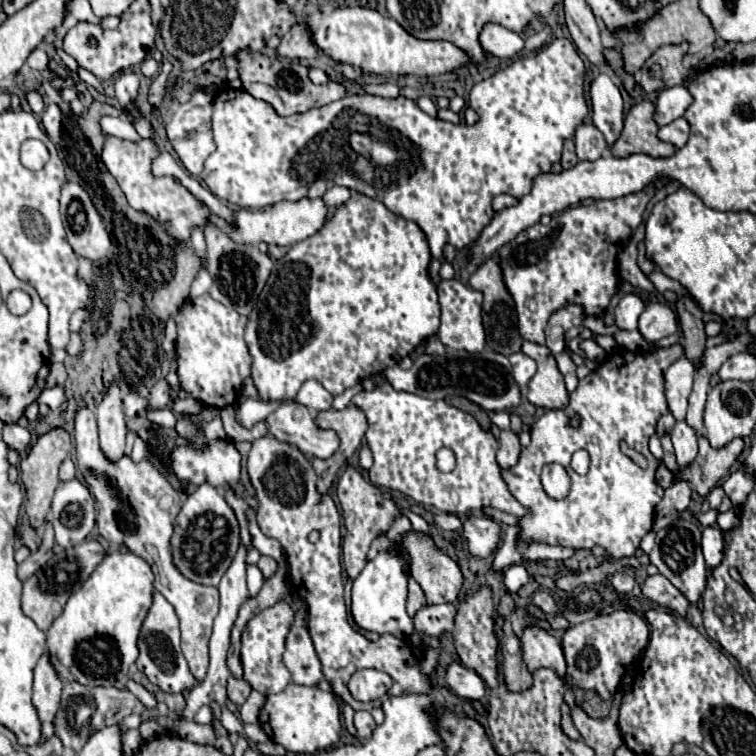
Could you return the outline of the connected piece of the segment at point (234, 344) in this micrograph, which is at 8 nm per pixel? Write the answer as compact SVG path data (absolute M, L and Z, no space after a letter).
M209 294L187 300L175 316L177 322L177 376L181 390L191 398L225 408L237 402L243 380L251 374L251 356L243 340L247 318L215 302Z

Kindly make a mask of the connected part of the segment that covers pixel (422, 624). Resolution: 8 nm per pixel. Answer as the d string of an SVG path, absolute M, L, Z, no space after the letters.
M435 604L435 606L423 606L415 618L415 632L425 636L441 636L443 632L449 632L453 628L455 618L455 604Z

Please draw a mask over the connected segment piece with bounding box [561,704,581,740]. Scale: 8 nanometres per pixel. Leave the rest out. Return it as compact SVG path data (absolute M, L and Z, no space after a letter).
M567 704L561 706L561 730L573 738L573 740L581 740L581 734L577 732L577 728L573 726L573 720L571 720L571 708Z

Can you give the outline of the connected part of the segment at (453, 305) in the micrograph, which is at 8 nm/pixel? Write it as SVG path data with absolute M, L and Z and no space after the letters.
M441 280L437 284L437 296L441 306L441 326L439 326L439 340L455 350L479 352L485 348L485 330L481 322L481 302L483 296L477 290L461 284L459 280Z

